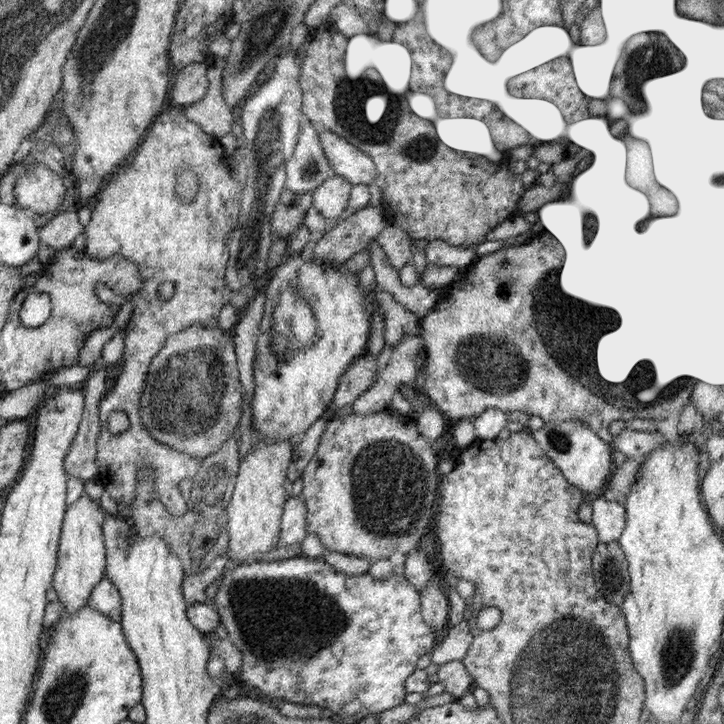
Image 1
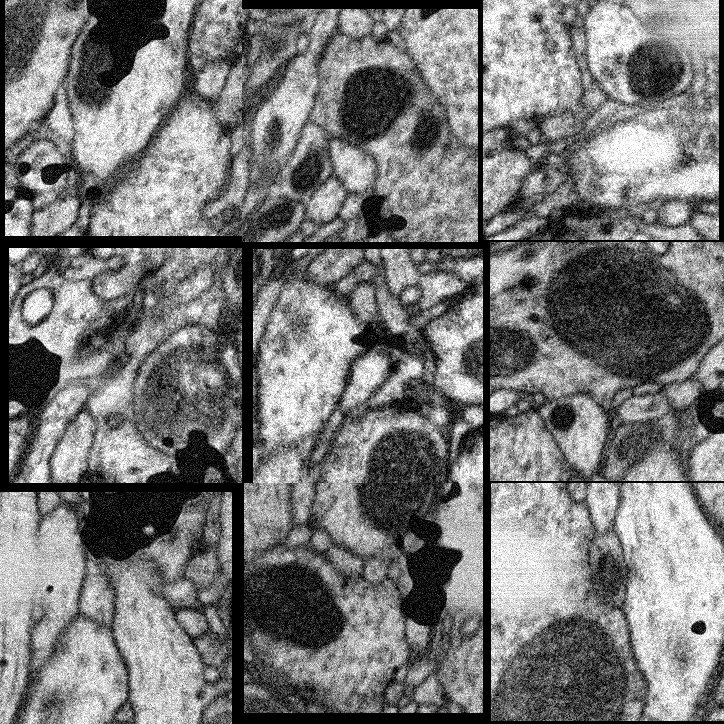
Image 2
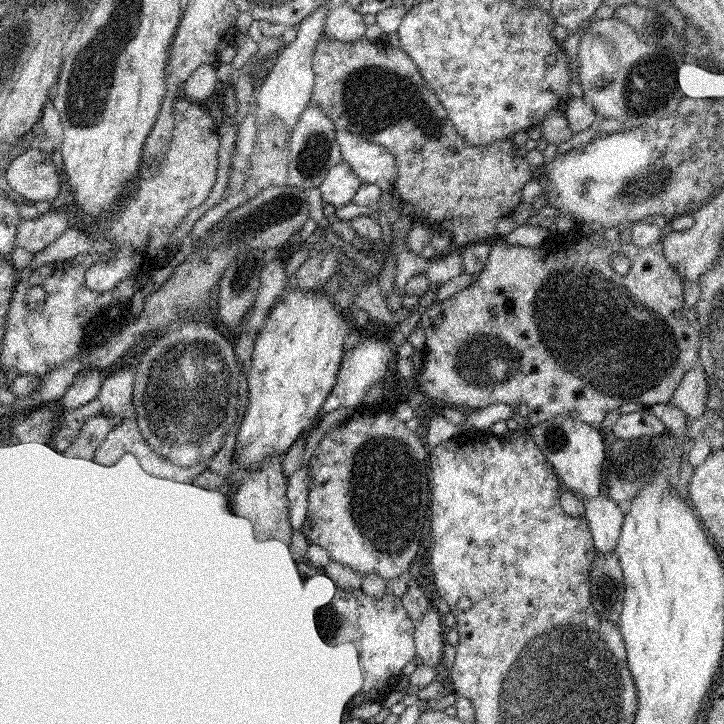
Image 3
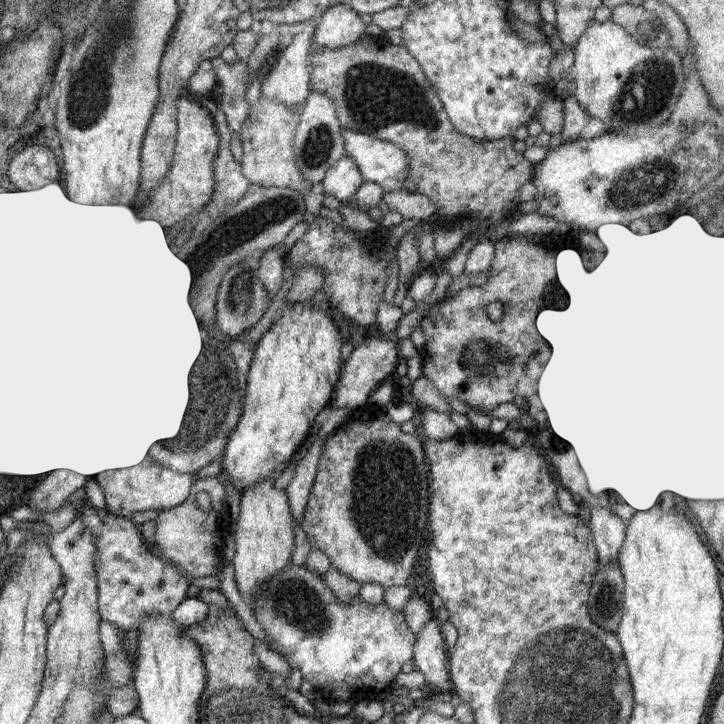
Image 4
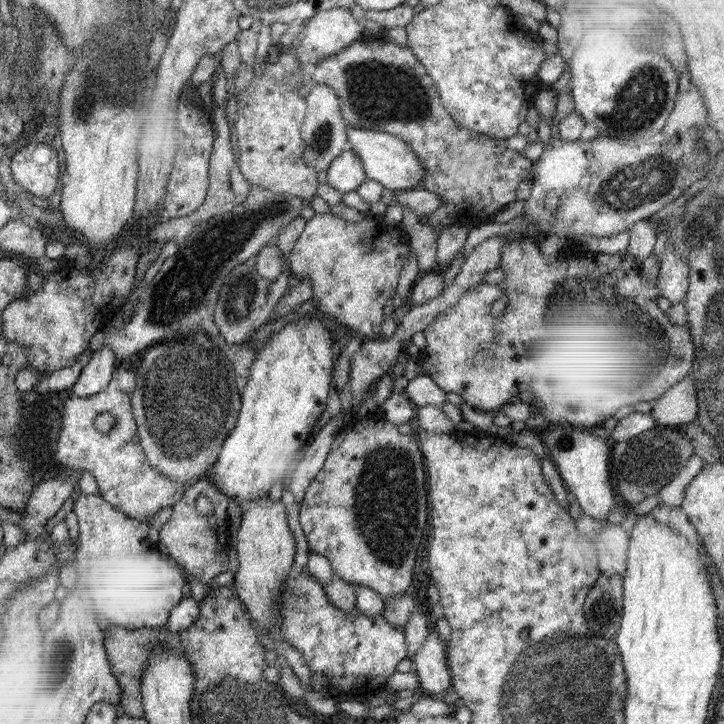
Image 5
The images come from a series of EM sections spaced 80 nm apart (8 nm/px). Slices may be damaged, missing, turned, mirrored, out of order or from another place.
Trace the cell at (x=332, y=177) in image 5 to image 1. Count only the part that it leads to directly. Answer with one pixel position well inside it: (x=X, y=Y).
(x=332, y=197)

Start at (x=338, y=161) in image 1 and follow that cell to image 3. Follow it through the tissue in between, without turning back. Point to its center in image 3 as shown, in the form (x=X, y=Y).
(x=373, y=164)

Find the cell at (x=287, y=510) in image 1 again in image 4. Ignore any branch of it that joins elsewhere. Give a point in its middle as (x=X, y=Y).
(x=299, y=492)

